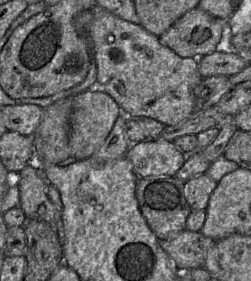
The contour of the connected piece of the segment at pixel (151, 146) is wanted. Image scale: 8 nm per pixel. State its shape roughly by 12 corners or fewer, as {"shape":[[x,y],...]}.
{"shape":[[162,137],[126,154],[138,178],[175,176],[186,156]]}

